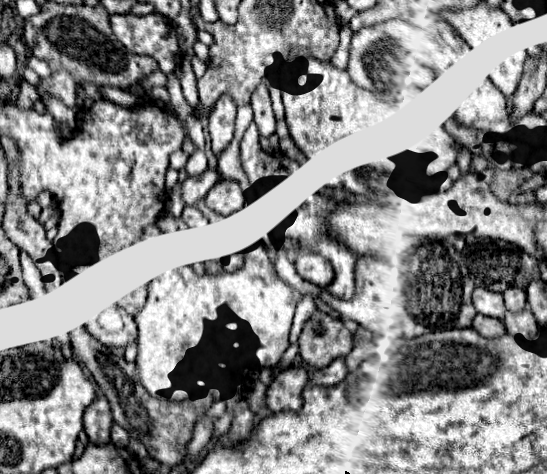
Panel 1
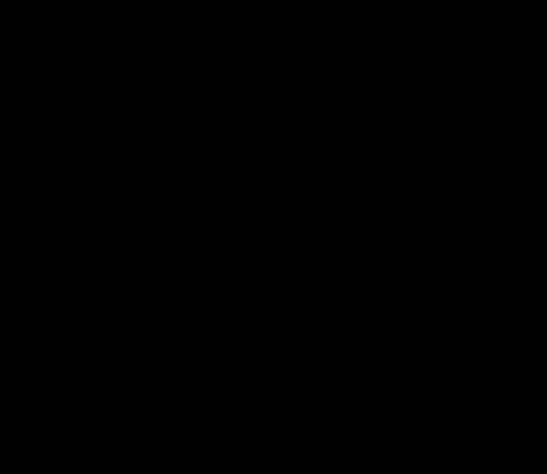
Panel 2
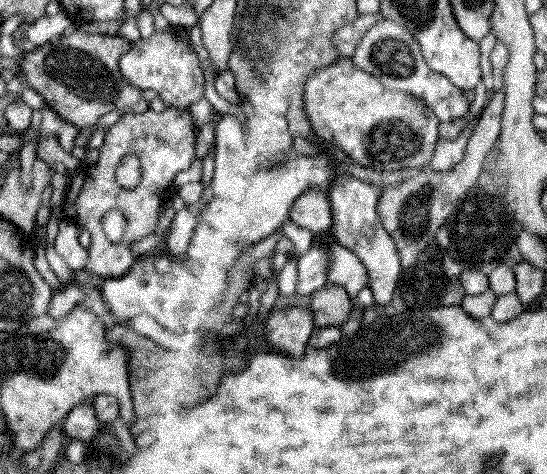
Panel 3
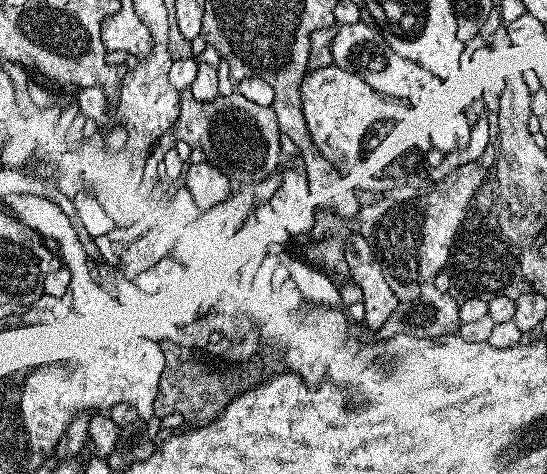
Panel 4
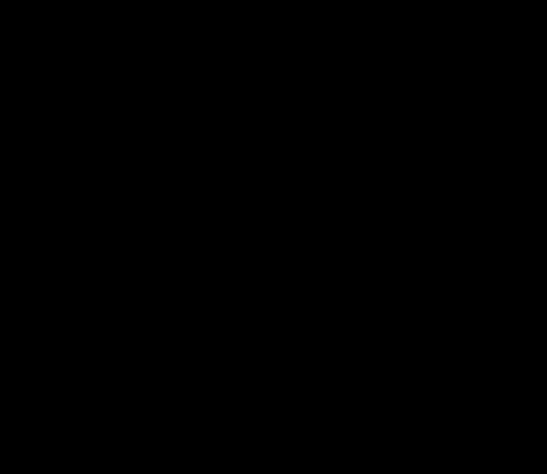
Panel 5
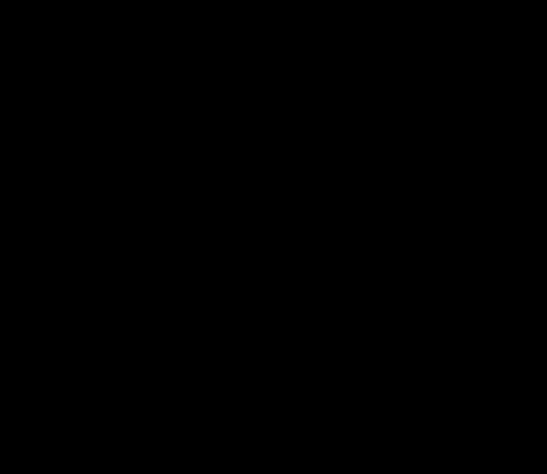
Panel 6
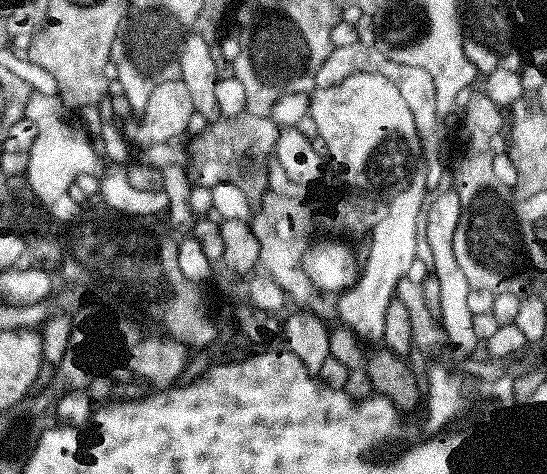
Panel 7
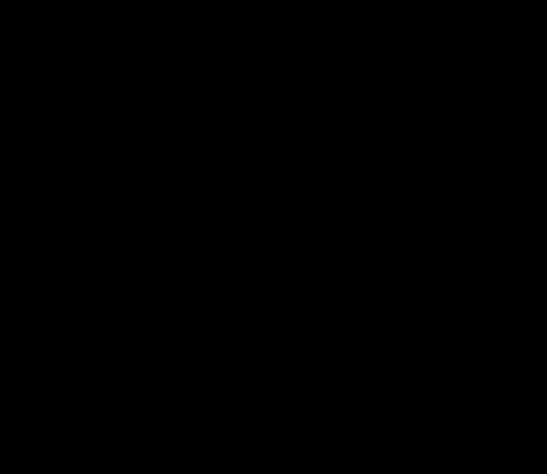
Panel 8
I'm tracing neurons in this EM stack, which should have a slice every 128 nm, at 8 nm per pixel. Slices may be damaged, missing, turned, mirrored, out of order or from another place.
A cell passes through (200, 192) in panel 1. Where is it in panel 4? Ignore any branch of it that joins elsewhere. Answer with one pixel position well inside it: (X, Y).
(144, 254)

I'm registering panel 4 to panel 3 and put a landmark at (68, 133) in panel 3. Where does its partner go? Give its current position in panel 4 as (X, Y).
(53, 101)

